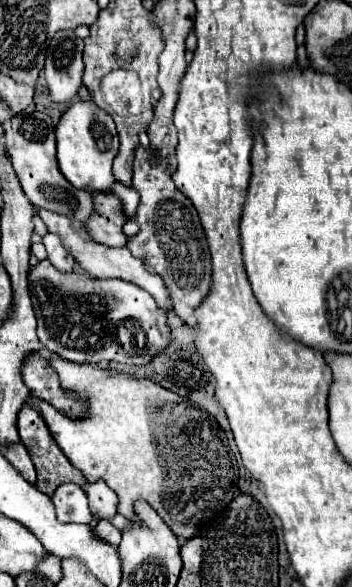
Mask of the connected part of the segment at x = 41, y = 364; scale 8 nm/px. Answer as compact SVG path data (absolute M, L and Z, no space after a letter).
M32 355L26 359L22 367L22 377L30 389L30 395L44 399L52 407L56 407L60 413L74 419L80 419L86 415L86 403L62 391L56 371L50 367L46 359L42 359L42 355Z

